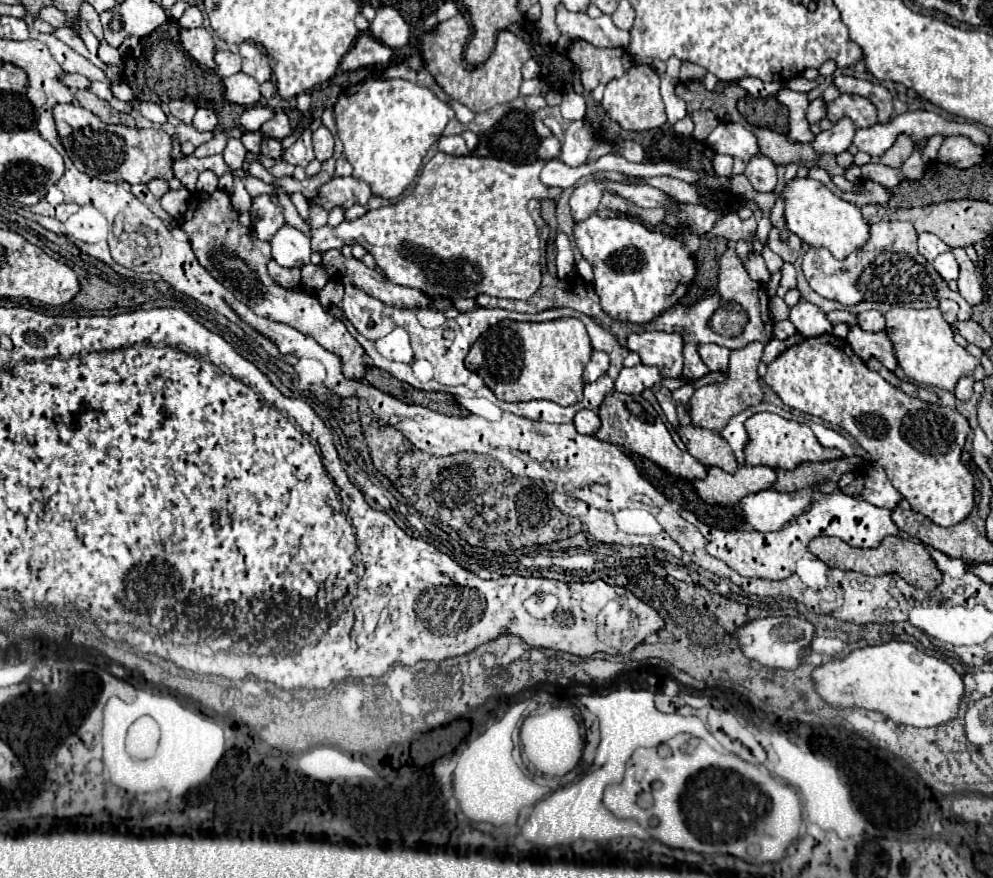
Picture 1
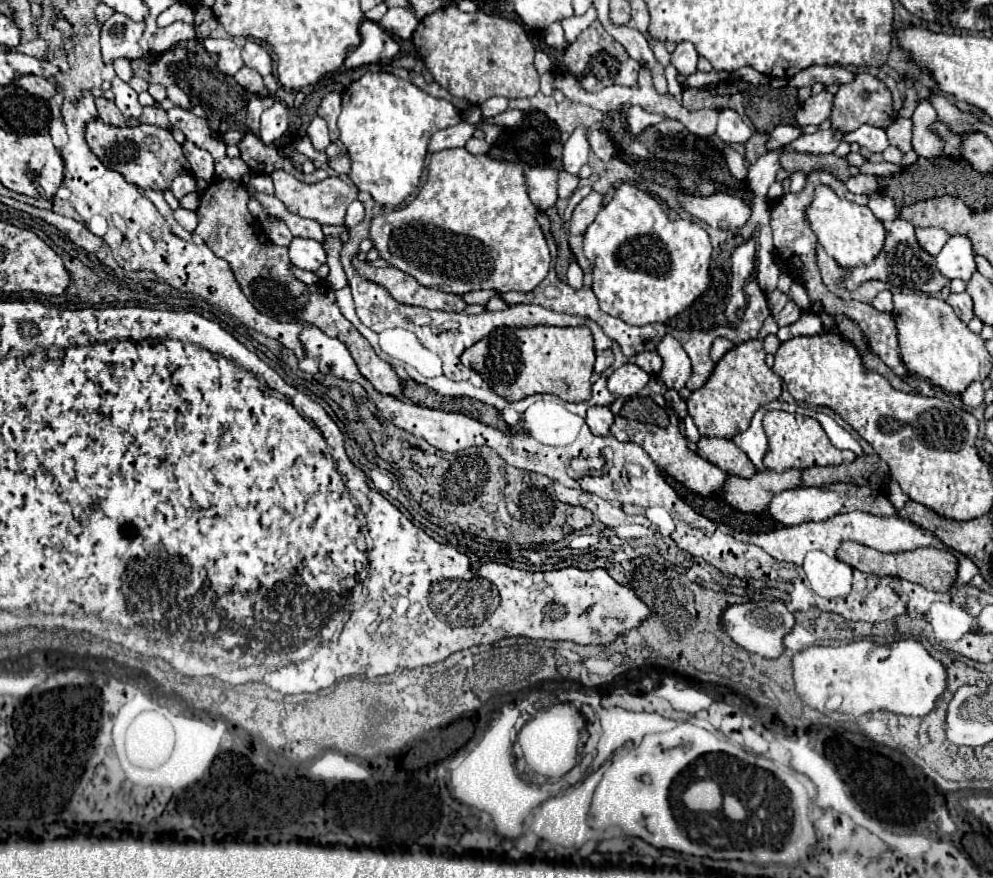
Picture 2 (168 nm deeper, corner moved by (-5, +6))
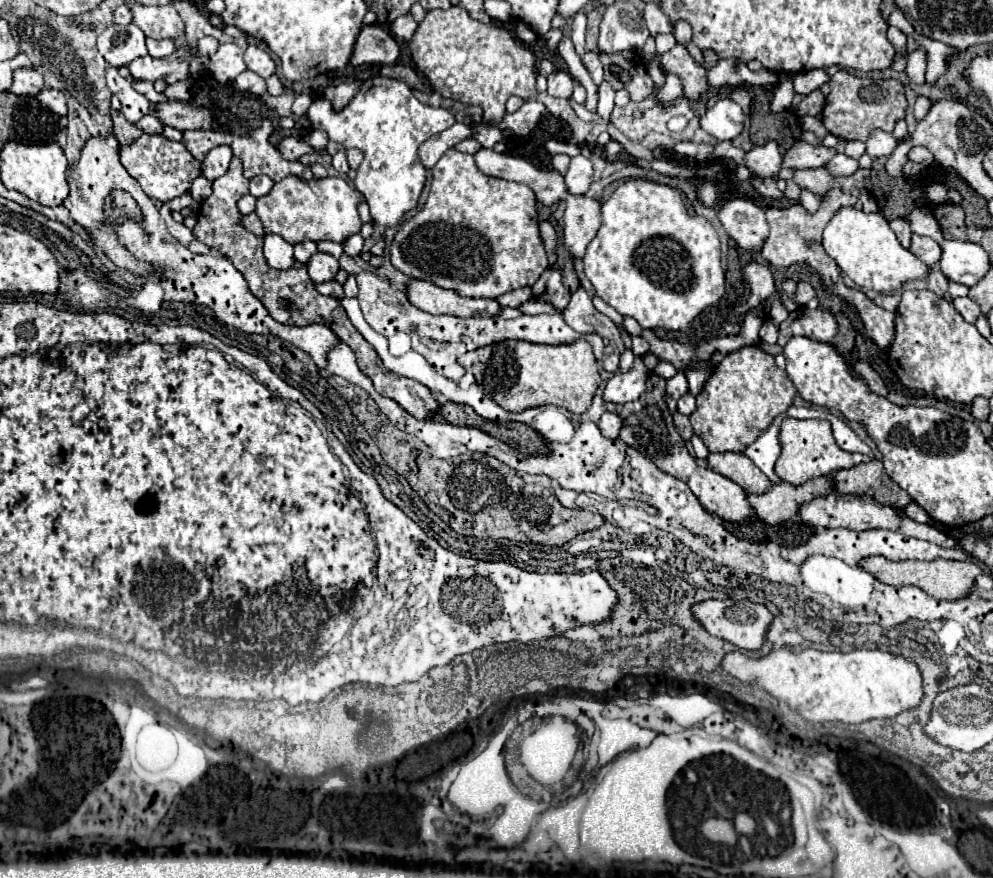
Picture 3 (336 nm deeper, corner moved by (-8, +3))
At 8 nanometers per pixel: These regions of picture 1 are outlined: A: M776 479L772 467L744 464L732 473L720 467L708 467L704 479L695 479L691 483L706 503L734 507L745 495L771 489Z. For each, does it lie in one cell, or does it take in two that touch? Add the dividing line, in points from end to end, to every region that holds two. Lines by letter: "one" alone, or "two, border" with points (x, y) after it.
A: one

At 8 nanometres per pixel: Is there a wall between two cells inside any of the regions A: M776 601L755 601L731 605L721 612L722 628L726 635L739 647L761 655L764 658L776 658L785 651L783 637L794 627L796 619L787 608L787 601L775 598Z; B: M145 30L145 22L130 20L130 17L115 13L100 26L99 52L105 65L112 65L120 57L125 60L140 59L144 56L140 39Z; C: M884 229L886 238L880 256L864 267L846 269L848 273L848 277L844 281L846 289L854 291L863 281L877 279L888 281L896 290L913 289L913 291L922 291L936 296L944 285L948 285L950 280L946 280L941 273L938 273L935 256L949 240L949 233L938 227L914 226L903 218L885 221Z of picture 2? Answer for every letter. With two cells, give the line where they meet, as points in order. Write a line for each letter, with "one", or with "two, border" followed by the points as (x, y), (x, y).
A: one
B: one
C: two, border (916, 226), (914, 228), (914, 236), (918, 244), (934, 257)

